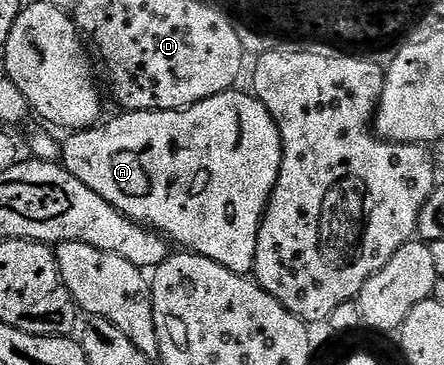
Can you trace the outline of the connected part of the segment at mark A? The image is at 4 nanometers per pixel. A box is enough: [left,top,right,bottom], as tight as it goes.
[60,89,282,276]

